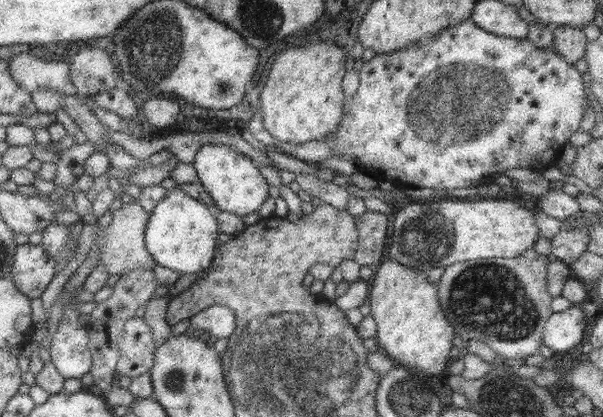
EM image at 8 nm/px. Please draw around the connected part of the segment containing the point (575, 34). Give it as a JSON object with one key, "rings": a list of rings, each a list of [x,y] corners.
{"rings":[[[553,27],[555,37],[554,50],[569,65],[583,60],[587,48],[587,38],[583,29],[572,27]]]}

